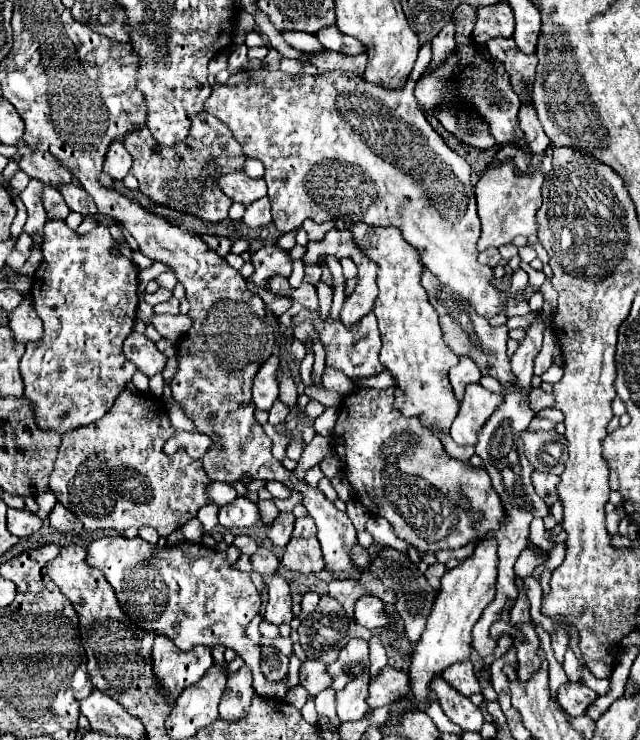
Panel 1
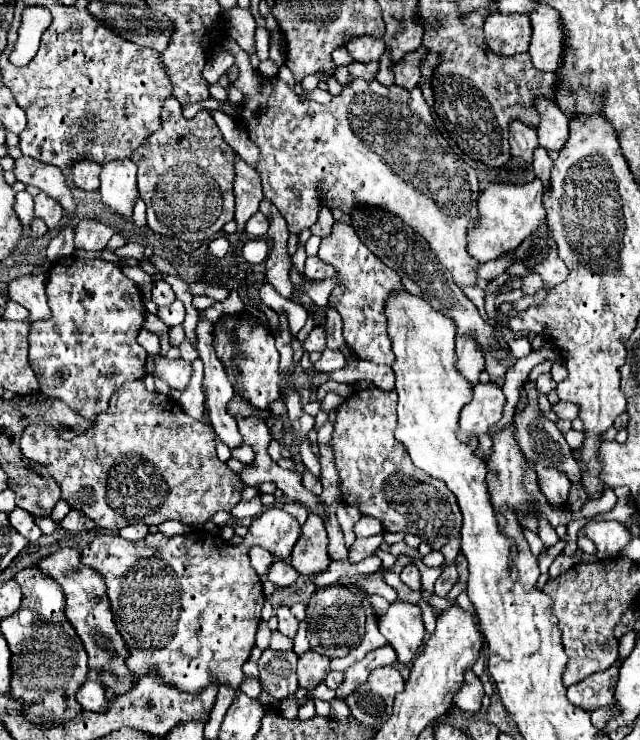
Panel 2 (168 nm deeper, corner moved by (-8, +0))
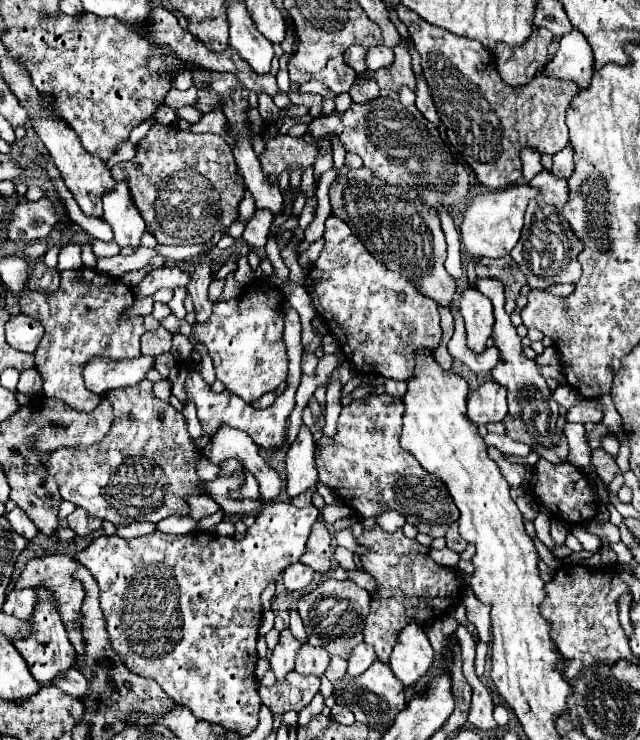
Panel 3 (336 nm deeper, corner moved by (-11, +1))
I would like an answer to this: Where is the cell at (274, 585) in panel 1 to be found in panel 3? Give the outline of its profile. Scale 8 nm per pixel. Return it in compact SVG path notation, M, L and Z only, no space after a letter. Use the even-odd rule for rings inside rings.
M289 629L281 631L281 641L279 645L273 649L271 655L271 671L275 673L277 681L283 681L287 677L287 673L293 671L293 663L295 663L295 655L299 651L301 643L291 635Z

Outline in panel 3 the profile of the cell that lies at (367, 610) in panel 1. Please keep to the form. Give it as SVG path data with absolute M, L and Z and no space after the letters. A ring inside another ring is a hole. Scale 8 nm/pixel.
M409 623L397 639L397 645L391 653L389 667L393 675L403 683L403 687L411 687L417 683L431 667L435 651L419 625Z

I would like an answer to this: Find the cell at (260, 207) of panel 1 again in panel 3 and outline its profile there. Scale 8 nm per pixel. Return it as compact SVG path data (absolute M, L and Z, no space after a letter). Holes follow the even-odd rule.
M257 209L245 225L243 241L251 247L265 247L267 233L271 229L271 221L273 221L273 213L269 209Z

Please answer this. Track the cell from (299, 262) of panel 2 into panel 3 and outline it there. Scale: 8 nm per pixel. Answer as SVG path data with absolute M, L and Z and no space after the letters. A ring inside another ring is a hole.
M316 196L307 200L305 208L301 212L299 219L298 219L299 226L302 229L305 230L309 226L309 224L312 222L312 220L314 219L316 207L317 207Z

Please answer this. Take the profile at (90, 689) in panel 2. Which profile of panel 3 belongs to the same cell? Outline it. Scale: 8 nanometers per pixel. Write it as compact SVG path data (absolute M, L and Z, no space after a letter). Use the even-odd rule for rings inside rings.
M71 669L71 673L67 673L67 677L63 677L63 681L55 681L55 685L59 685L59 689L63 689L65 693L79 697L79 699L87 691L87 679L77 669Z

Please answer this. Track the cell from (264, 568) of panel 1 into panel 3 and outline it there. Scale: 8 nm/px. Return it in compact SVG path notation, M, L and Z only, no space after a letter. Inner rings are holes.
M295 563L295 565L289 565L283 573L283 583L289 591L301 591L305 589L313 579L313 569L303 565L303 563Z

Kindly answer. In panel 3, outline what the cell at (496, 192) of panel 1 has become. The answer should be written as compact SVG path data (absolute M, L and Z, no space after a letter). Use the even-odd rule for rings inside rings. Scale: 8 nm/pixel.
M523 183L511 185L499 191L485 191L475 195L463 213L461 223L461 243L471 257L505 257L517 245L523 229L523 215L531 199L537 197L537 189Z

